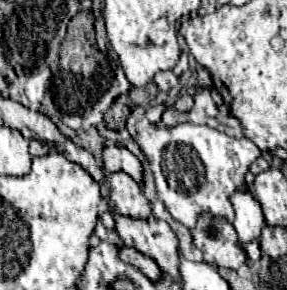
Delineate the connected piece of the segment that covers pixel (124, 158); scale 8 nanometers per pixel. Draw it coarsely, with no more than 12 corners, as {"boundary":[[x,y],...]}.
{"boundary":[[125,148],[103,150],[105,172],[127,172],[141,184],[141,162]]}

